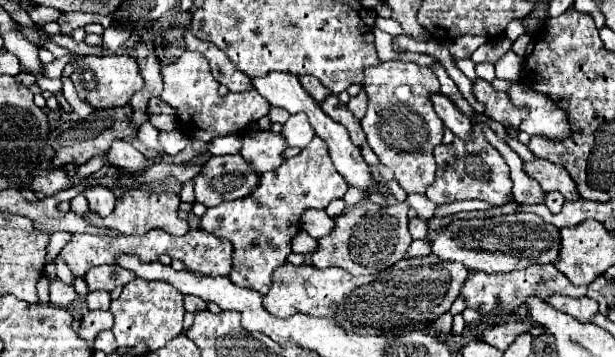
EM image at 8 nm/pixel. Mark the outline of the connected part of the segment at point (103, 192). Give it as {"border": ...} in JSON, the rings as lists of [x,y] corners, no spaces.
{"border":[[[84,186],[82,194],[86,194],[86,200],[90,204],[90,210],[100,214],[100,216],[108,216],[112,210],[114,210],[114,202],[116,202],[116,196],[110,188],[106,186]]]}

